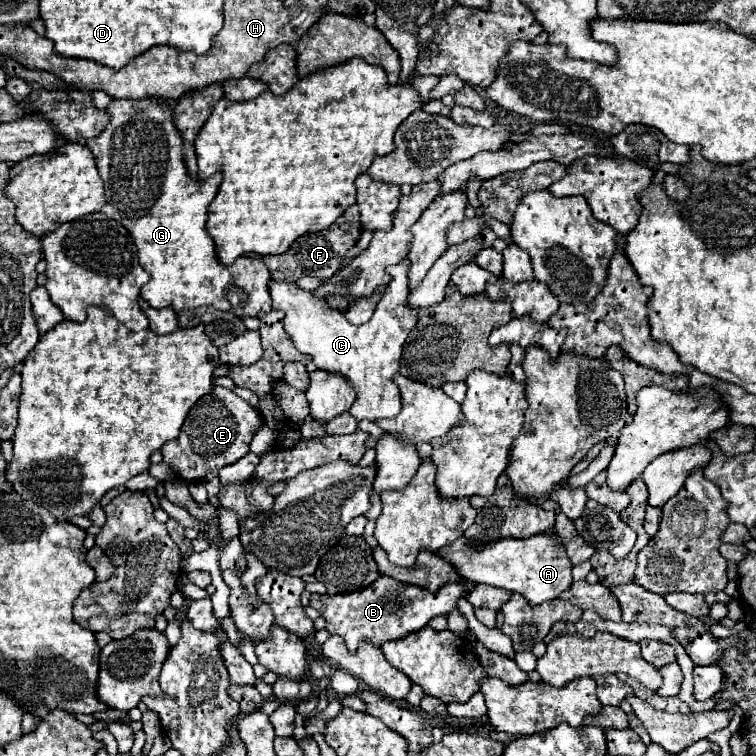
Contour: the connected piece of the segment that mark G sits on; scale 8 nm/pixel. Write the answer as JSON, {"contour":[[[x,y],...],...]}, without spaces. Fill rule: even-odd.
{"contour":[[[114,100],[108,108],[112,112],[112,124],[104,128],[104,132],[86,142],[96,158],[96,166],[104,180],[104,196],[106,204],[102,212],[112,216],[134,238],[138,246],[140,266],[150,274],[150,280],[142,286],[140,296],[152,308],[172,308],[174,312],[198,308],[198,306],[214,306],[216,310],[236,312],[236,316],[260,316],[260,312],[270,312],[270,272],[262,264],[260,258],[240,256],[232,266],[224,266],[216,260],[215,244],[206,230],[206,210],[214,200],[220,174],[200,182],[192,180],[186,174],[186,166],[182,162],[182,138],[172,124],[172,112],[166,106],[160,106],[158,100]]]}

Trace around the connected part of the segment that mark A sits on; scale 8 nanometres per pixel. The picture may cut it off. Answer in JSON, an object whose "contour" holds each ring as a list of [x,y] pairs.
{"contour":[[[536,534],[524,540],[496,540],[496,544],[486,544],[482,548],[476,548],[474,544],[464,544],[464,538],[460,538],[448,548],[442,548],[438,556],[460,570],[460,576],[464,576],[466,580],[518,592],[528,600],[528,604],[554,600],[572,586],[572,562],[568,560],[564,544],[556,540],[554,534]]]}

